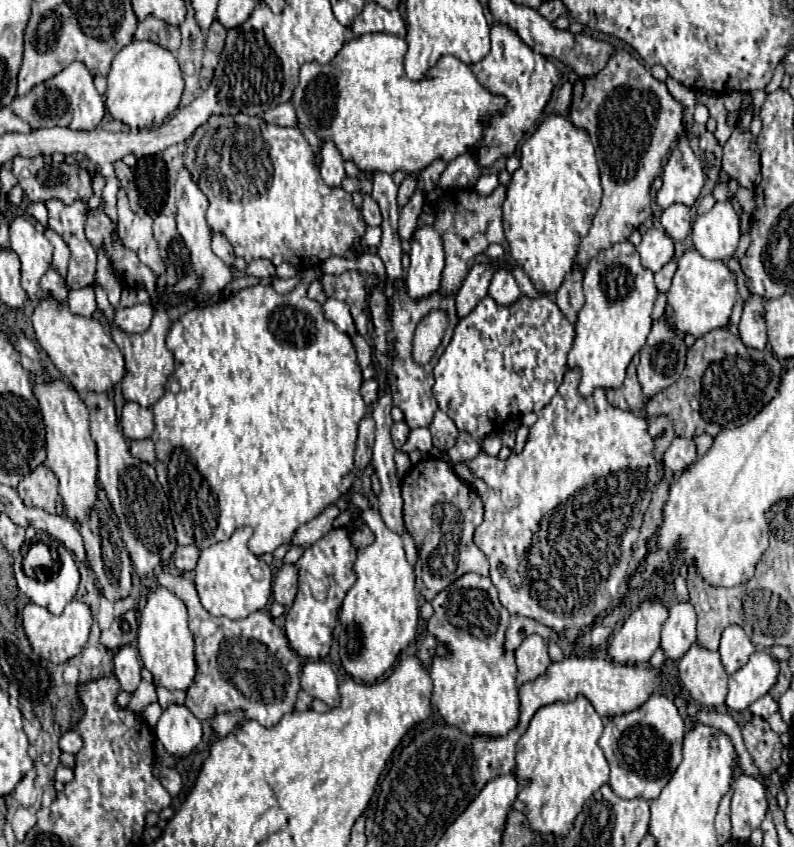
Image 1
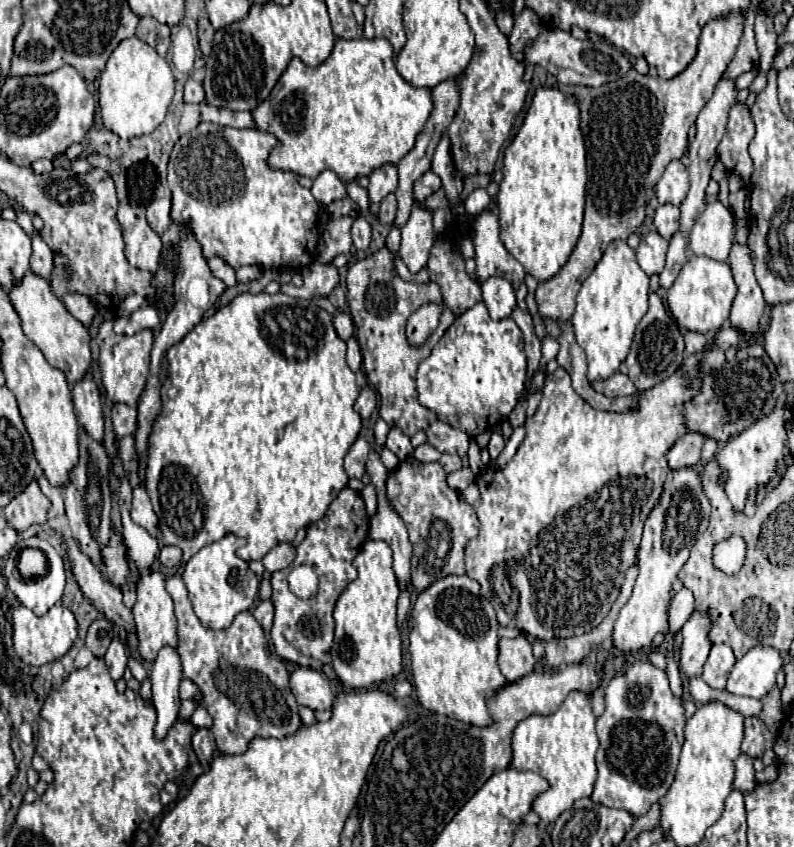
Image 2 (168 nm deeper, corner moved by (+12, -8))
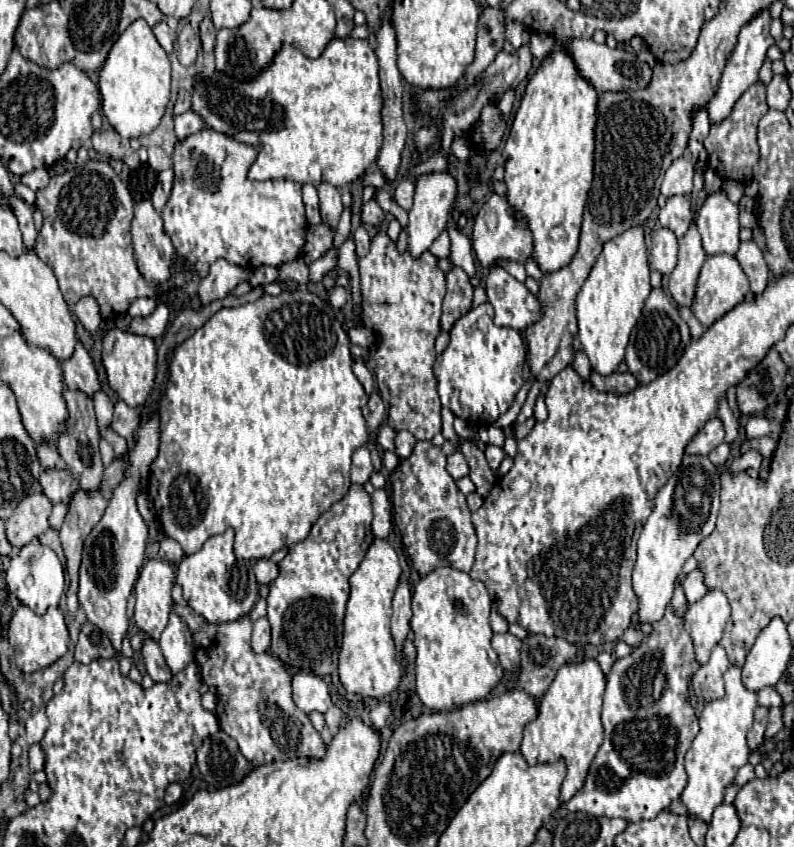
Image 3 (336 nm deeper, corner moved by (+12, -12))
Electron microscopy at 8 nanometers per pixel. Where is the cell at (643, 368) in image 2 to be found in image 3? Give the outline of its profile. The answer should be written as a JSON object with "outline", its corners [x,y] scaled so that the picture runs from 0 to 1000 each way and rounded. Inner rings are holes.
{"outline":[[[821,341],[788,412],[788,429],[793,440],[804,447],[804,452],[816,455],[826,445],[841,440],[851,431],[851,426],[859,421],[866,407],[869,407],[869,391],[866,391],[866,384],[859,379],[851,360],[834,341]]]}

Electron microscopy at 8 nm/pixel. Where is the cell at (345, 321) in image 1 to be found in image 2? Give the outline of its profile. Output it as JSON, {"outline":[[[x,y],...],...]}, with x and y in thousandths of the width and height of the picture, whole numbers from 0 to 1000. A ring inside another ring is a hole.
{"outline":[[[428,370],[428,372],[421,374],[421,386],[423,386],[426,396],[428,396],[433,403],[438,403],[438,400],[443,398],[443,393],[446,393],[446,381],[443,381],[441,372],[436,372],[436,370]]]}

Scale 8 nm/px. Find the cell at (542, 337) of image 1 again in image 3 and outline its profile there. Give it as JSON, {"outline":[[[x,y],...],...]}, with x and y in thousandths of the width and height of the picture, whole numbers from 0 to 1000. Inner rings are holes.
{"outline":[[[617,358],[592,365],[574,379],[567,391],[564,410],[547,426],[547,445],[554,473],[574,492],[592,502],[620,502],[632,488],[637,488],[657,457],[660,407],[650,388],[625,386],[620,381],[622,365]]]}

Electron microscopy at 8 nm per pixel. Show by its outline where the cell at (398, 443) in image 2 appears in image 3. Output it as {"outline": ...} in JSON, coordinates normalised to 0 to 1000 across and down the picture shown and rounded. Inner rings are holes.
{"outline":[[[501,509],[501,511],[499,511],[499,518],[496,518],[496,525],[499,525],[496,535],[499,535],[504,542],[511,542],[511,540],[521,532],[524,518],[521,518],[521,514],[514,511],[514,509]]]}

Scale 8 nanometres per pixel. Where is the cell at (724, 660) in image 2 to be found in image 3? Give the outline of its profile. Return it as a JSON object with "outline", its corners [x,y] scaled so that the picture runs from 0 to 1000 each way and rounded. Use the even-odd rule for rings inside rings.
{"outline":[[[902,762],[897,766],[897,776],[889,785],[884,785],[874,799],[872,799],[872,811],[874,818],[884,821],[887,828],[899,828],[907,825],[912,821],[912,804],[909,797],[914,795],[914,790],[919,787],[917,773],[912,769],[909,762]]]}

